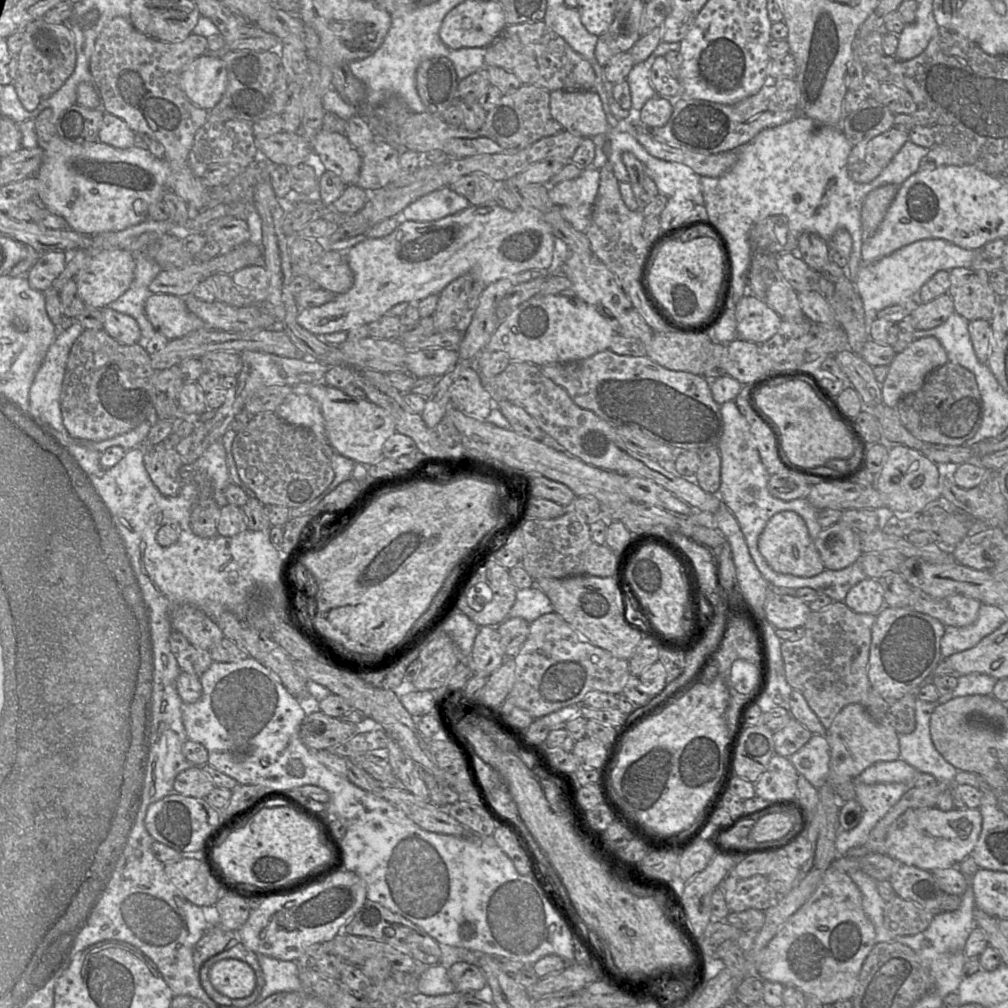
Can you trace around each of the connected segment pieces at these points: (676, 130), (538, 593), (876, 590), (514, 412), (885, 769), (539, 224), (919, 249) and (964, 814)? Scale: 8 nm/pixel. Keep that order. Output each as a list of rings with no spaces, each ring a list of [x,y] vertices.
[[[768,82],[759,92],[736,104],[723,105],[699,99],[678,98],[673,105],[673,113],[668,122],[657,128],[648,128],[649,132],[659,141],[670,146],[688,149],[695,153],[717,154],[727,151],[738,151],[748,144],[761,131],[785,124],[799,115],[797,108],[783,103],[776,95],[776,88]]]
[[[534,584],[530,588],[517,590],[515,603],[507,618],[520,617],[530,623],[551,612],[554,612],[554,608],[549,597]]]
[[[867,577],[857,583],[847,593],[844,603],[857,613],[878,614],[885,604],[879,579]]]
[[[500,401],[495,403],[494,407],[498,407],[509,421],[510,428],[515,432],[537,440],[554,450],[564,451],[563,447],[554,438],[544,432],[536,421],[520,406],[509,401]]]
[[[901,759],[877,762],[866,768],[859,780],[865,784],[898,783],[913,784],[919,772]]]
[[[486,203],[469,206],[459,213],[435,221],[405,221],[385,237],[366,238],[343,251],[353,273],[353,285],[347,292],[336,294],[333,300],[322,306],[300,309],[297,323],[316,336],[367,326],[385,316],[397,304],[417,303],[432,294],[438,295],[450,282],[464,274],[471,274],[474,279],[489,285],[527,270],[548,270],[553,264],[554,245],[555,237],[550,225],[535,209],[519,207],[510,211],[495,203]]]
[[[924,239],[906,245],[877,262],[863,264],[854,284],[863,301],[867,328],[877,319],[880,310],[915,299],[921,287],[937,272],[970,268],[976,252],[943,239]]]
[[[936,807],[906,811],[886,839],[886,855],[898,863],[933,870],[957,866],[971,855],[979,838],[982,815],[978,808],[942,811]]]

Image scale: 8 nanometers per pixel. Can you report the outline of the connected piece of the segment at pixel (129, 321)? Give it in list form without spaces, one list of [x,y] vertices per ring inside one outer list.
[[[108,306],[102,308],[103,329],[117,342],[124,345],[142,343],[141,332],[136,320]]]

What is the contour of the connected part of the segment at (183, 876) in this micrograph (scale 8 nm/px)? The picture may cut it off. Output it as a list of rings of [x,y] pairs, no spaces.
[[[183,856],[176,862],[164,864],[164,871],[179,892],[201,908],[214,906],[221,894],[227,892],[212,867],[202,860]]]

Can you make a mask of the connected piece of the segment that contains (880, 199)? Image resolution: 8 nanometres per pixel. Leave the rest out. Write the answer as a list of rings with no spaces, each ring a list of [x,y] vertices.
[[[887,184],[873,190],[864,199],[861,211],[864,240],[878,230],[898,189],[899,185]]]

